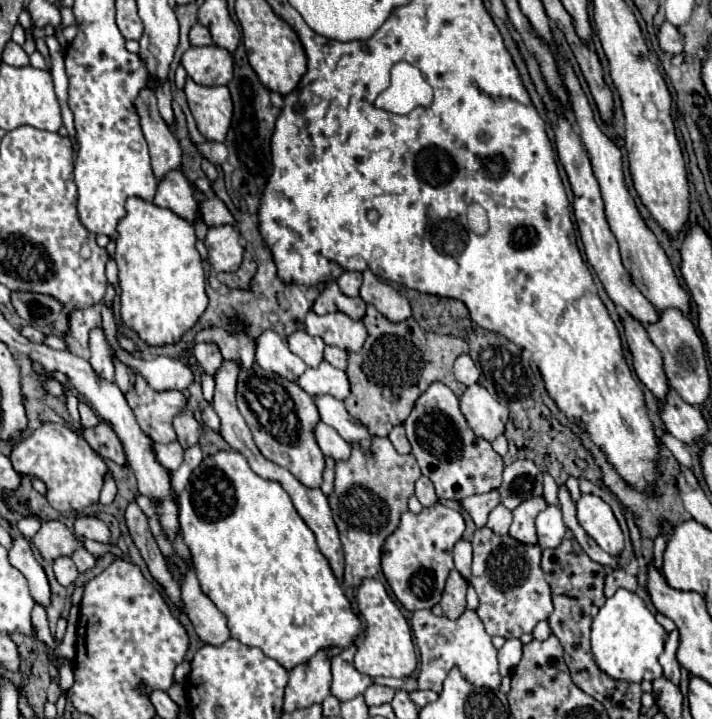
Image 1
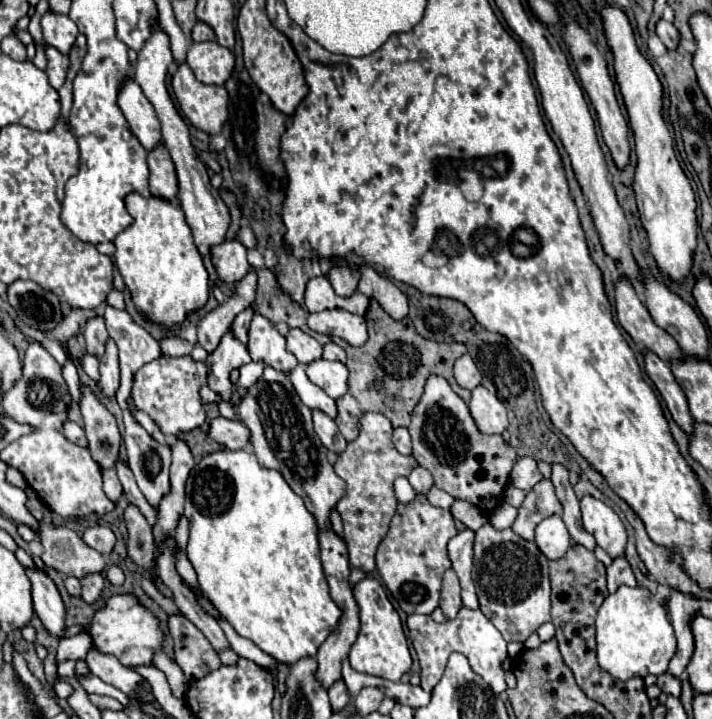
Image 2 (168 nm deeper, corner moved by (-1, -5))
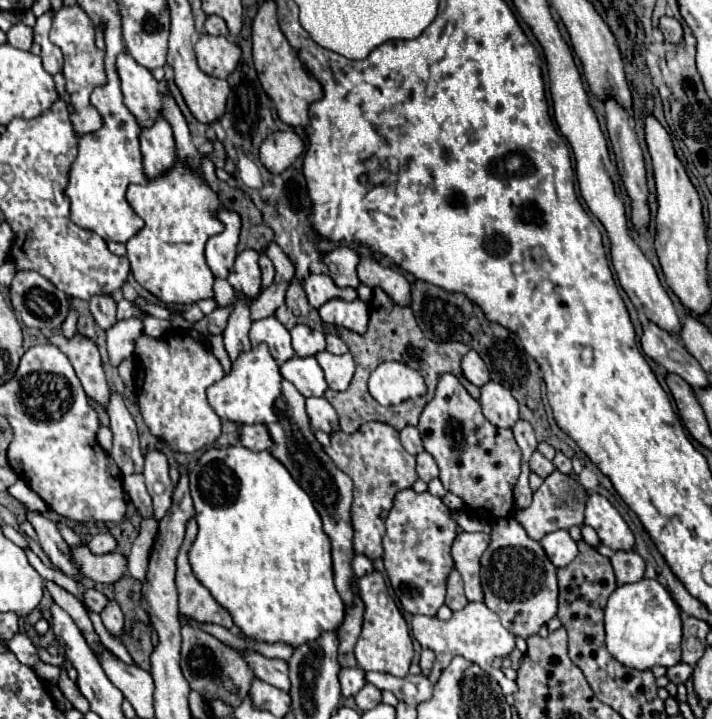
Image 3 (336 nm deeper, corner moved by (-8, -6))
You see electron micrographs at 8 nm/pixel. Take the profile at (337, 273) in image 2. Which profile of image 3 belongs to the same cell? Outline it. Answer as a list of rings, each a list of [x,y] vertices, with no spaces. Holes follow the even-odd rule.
[[[336,247],[324,257],[324,263],[328,267],[328,275],[334,279],[338,287],[352,287],[358,289],[360,279],[356,275],[356,265],[360,257],[350,247]]]

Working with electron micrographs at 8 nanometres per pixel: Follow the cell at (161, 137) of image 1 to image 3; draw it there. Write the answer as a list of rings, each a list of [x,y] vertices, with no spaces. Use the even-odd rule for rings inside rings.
[[[128,53],[118,55],[116,67],[120,75],[124,105],[136,117],[142,129],[152,127],[162,111],[162,95],[158,91],[158,81]]]

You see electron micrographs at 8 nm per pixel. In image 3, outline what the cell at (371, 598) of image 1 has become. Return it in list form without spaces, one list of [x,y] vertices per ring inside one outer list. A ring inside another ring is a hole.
[[[374,571],[366,577],[360,577],[358,579],[358,593],[366,605],[362,633],[360,633],[356,649],[354,649],[358,665],[364,671],[382,671],[382,673],[390,673],[394,677],[406,677],[408,667],[414,657],[412,639],[410,639],[410,631],[408,631],[408,625],[406,625],[402,613],[398,611],[394,599],[388,595],[388,587],[384,583],[384,577],[378,571]]]

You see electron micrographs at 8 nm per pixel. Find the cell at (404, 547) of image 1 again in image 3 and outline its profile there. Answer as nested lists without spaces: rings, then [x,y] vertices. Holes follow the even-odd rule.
[[[412,489],[396,493],[394,507],[386,519],[384,567],[396,597],[408,613],[436,615],[438,607],[444,605],[446,579],[454,569],[450,547],[456,537],[456,529],[458,523],[440,497],[434,497],[428,491],[414,493]]]

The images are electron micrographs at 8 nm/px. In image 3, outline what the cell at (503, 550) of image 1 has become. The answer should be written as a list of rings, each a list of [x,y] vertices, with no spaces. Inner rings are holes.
[[[504,517],[492,523],[490,545],[482,555],[480,577],[486,607],[500,617],[502,625],[514,637],[528,639],[536,635],[538,629],[546,625],[552,617],[556,617],[558,609],[556,567],[546,557],[542,545],[530,539],[524,527],[514,517]]]

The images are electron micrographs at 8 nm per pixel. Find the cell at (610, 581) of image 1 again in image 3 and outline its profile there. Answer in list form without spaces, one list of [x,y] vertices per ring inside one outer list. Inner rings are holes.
[[[616,551],[612,557],[612,567],[616,573],[616,583],[636,583],[644,577],[644,559],[636,551]]]

